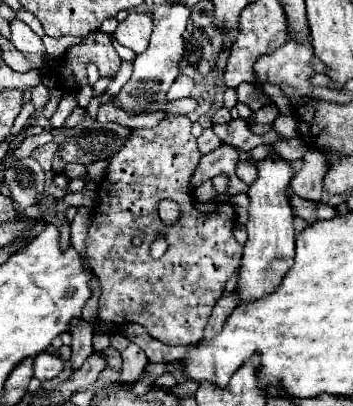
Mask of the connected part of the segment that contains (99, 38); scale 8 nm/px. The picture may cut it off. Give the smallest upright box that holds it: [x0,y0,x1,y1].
[46,31,121,93]

